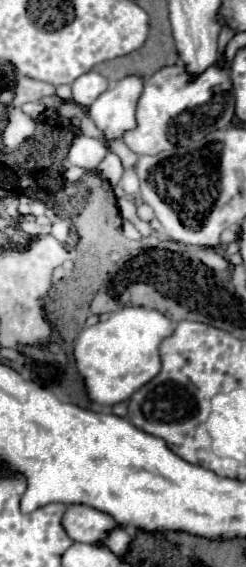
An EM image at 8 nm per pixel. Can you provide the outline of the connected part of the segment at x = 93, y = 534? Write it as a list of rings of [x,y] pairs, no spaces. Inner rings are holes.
[[[69,505],[61,521],[65,533],[77,543],[99,543],[115,527],[115,521],[93,507]]]

